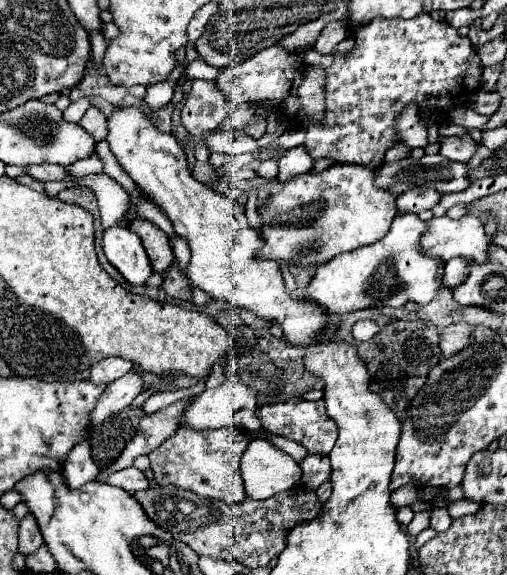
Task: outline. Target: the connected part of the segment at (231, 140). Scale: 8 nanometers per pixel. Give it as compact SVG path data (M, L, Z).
M215 131L205 137L205 147L209 151L219 151L227 155L241 155L241 153L251 153L259 141L245 135L243 131Z

